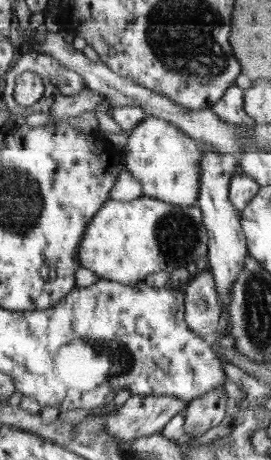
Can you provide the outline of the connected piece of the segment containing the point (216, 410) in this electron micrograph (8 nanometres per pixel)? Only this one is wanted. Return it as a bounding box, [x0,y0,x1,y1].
[184,387,226,437]

